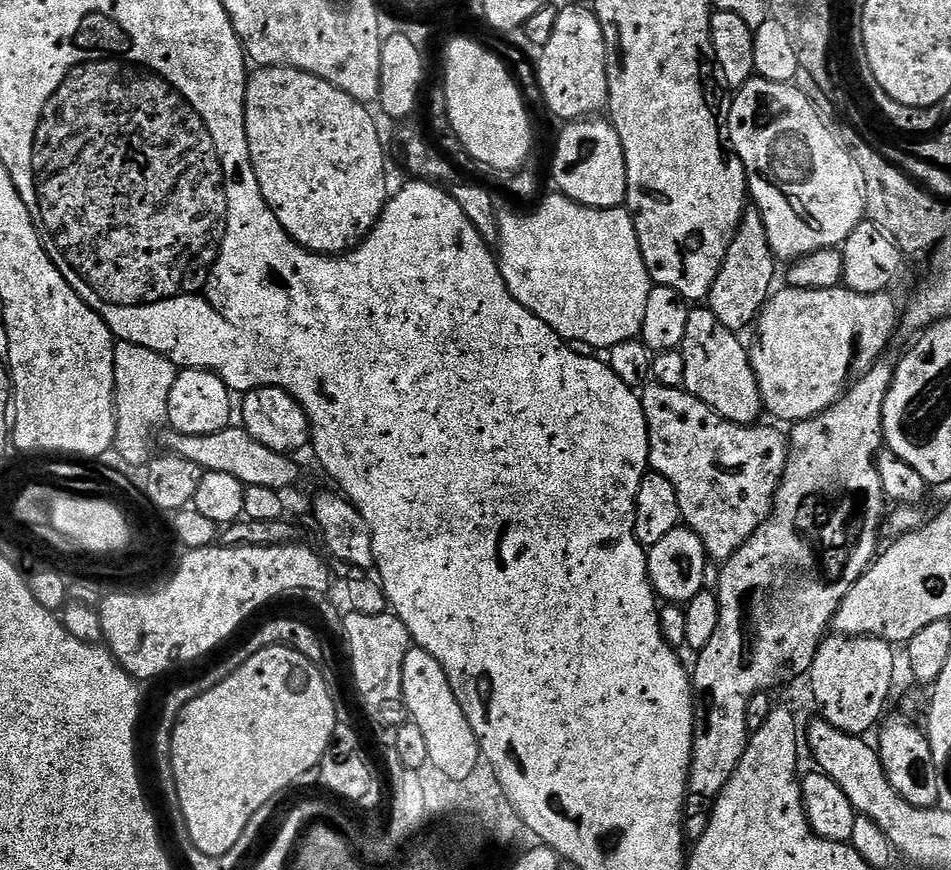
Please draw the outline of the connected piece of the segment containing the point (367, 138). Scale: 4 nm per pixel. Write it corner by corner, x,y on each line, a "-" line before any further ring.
260,66
249,75
244,125
252,169
274,218
278,218
293,240
310,252
343,254
355,248
372,231
388,202
390,187
384,181
386,148
380,145
380,132
368,111
350,94
297,68

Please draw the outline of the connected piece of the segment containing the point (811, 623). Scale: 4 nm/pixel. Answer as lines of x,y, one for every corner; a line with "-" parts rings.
884,363
873,364
872,369
857,379
860,380
857,384
855,381
824,412
807,423
795,425
797,434
805,435
808,443
804,452
804,468
808,472
800,469
796,454
789,455
771,514
729,560
723,561
718,587
718,630
714,630
714,638
702,649
698,664
690,672
692,699
696,705
692,765
688,771
688,786
693,797
715,798
726,782
730,782
730,774
734,774
748,745
746,706
750,698
759,692
771,693
779,684
788,684
811,673
814,654
820,641
825,639
842,598
850,586
858,582
881,547
880,523
886,520
886,497
876,469
876,457
884,444
884,403
894,371
891,363

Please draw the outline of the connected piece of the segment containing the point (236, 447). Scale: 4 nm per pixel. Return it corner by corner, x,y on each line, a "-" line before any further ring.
229,426
209,436
184,436
171,430
165,432
165,449
196,463
204,472
230,474
246,486
270,486
285,490
300,476
300,468
292,461
295,459
291,455
262,446
262,442
255,440
243,426

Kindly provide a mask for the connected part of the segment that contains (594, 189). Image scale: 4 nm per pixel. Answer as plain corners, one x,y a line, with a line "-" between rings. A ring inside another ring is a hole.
585,118
565,123
552,156
552,180
563,195
587,208
618,208
628,195
626,158
622,138
604,118

